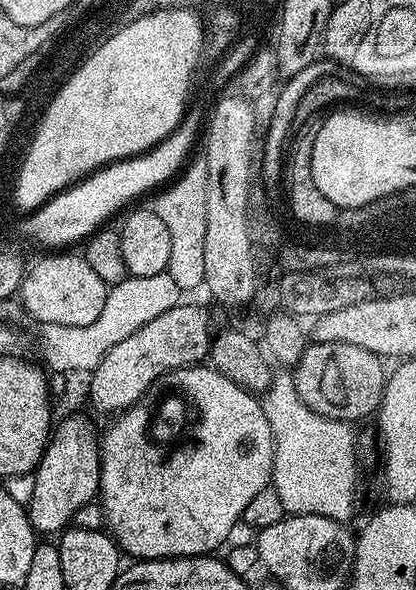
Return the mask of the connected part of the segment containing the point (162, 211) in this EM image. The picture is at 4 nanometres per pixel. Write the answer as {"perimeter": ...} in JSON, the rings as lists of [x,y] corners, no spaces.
{"perimeter":[[[206,161],[190,164],[184,172],[171,184],[171,188],[162,189],[153,208],[157,216],[164,221],[172,241],[172,251],[169,252],[169,264],[166,273],[177,282],[178,286],[189,292],[189,289],[199,287],[204,283],[204,234],[205,234],[205,204],[203,193],[204,183],[208,176]]]}

